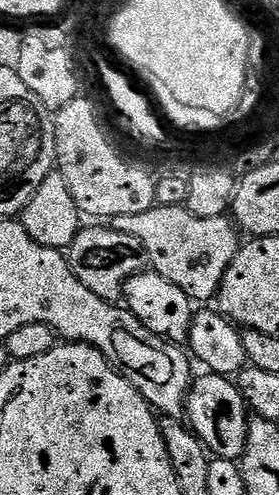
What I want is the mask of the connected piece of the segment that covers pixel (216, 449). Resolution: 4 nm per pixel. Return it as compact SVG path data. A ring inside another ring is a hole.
M201 373L198 379L196 376L189 388L189 396L185 398L185 415L188 426L216 458L240 461L245 456L251 412L232 378L212 373Z

